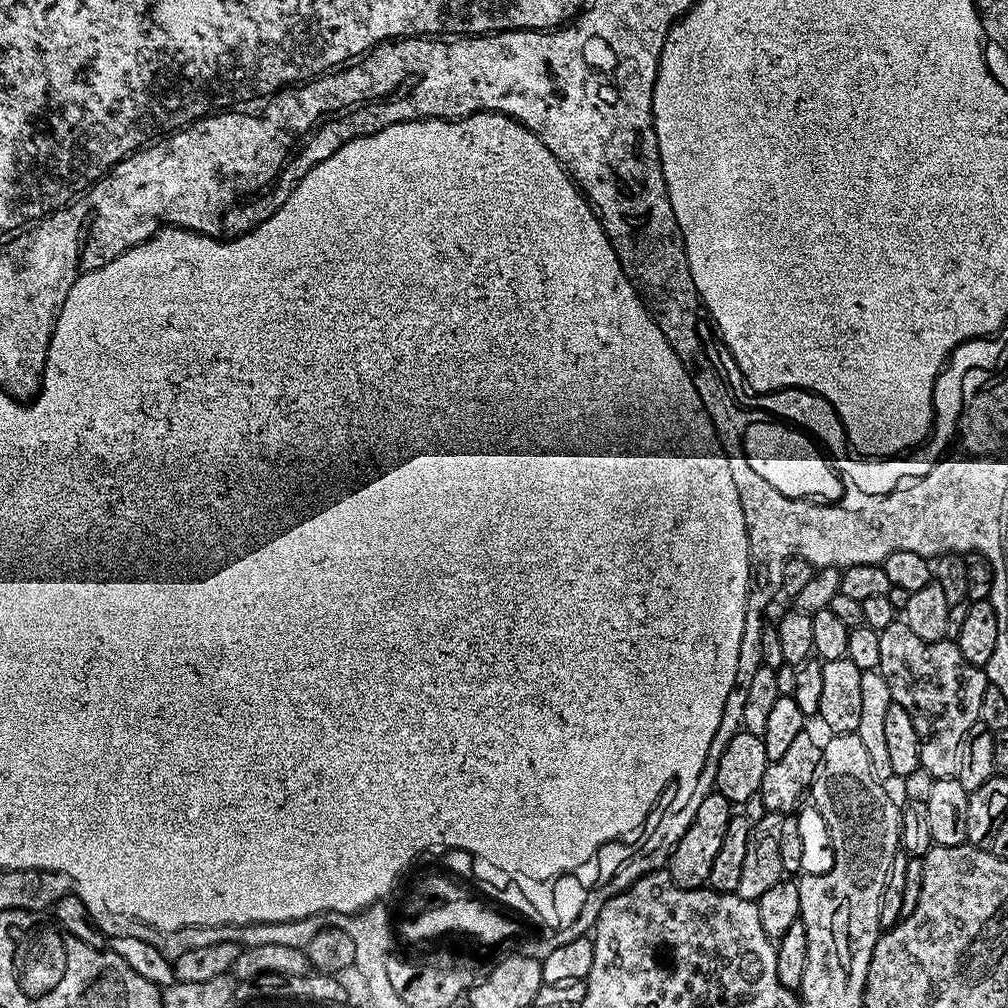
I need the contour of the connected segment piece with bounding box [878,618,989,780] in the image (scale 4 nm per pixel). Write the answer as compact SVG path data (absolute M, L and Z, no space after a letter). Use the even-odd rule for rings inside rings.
M898 618L893 624L890 626L886 626L886 630L882 630L879 633L880 641L878 642L879 652L880 652L880 666L879 672L882 674L882 678L886 678L886 686L890 686L890 694L892 695L892 703L897 704L898 706L902 706L902 710L906 710L906 714L910 714L910 718L914 718L914 730L918 730L918 742L920 743L920 766L921 769L926 773L929 772L929 777L935 778L937 780L946 780L952 777L955 777L957 773L960 772L960 751L962 751L966 747L966 741L970 735L970 733L977 727L978 721L980 720L980 711L982 710L982 702L983 695L986 694L986 690L989 686L988 675L989 673L985 671L983 667L978 665L971 665L970 662L963 657L962 650L959 649L957 641L955 640L939 640L938 642L922 642L922 638L918 638L918 634L914 634L914 630L910 630L910 626L904 623L903 619Z

